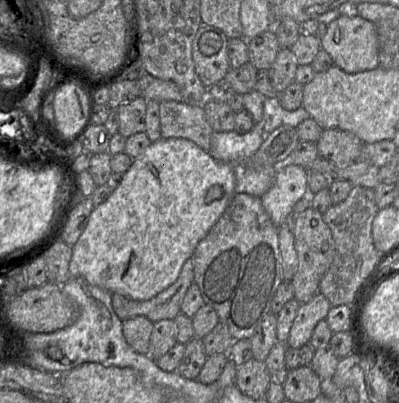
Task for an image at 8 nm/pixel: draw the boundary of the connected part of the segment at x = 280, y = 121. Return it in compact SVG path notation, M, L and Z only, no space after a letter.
M279 97L264 98L263 118L254 124L256 130L262 136L267 136L280 126L291 126L296 128L302 121L310 118L308 112L300 107L294 111L284 109L279 101Z

